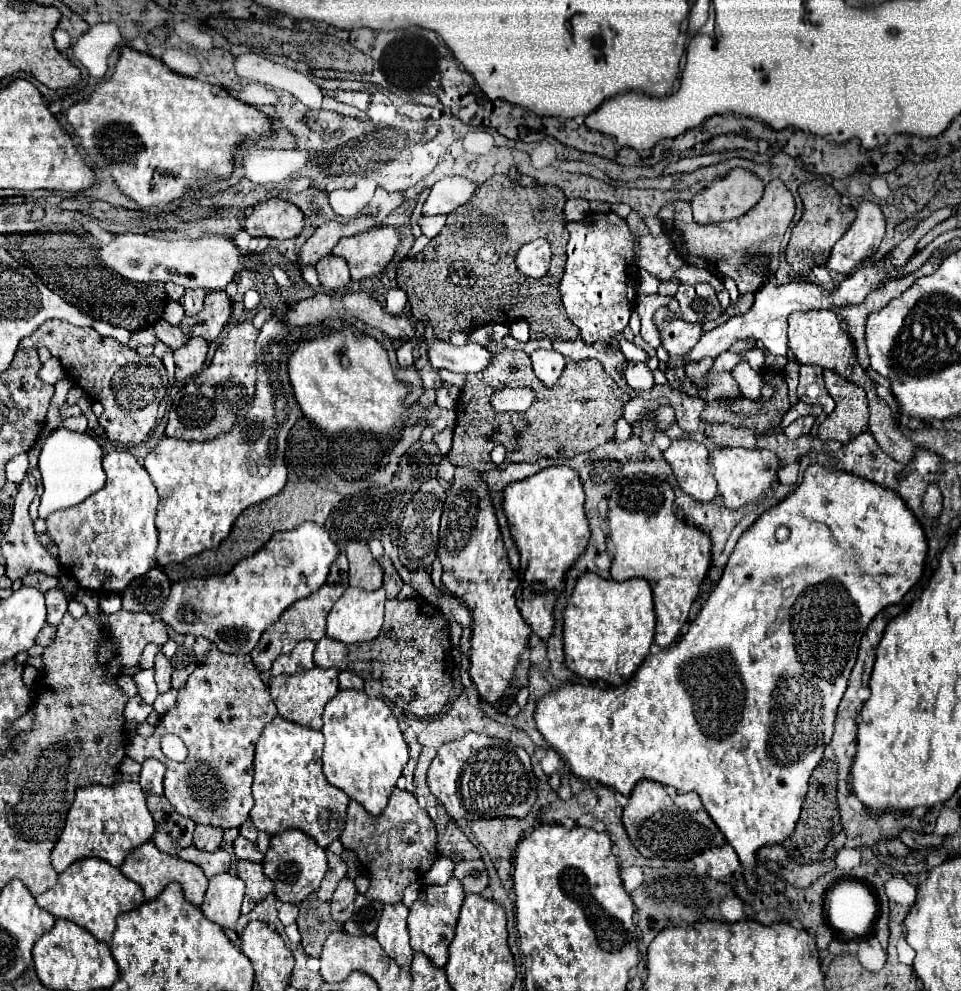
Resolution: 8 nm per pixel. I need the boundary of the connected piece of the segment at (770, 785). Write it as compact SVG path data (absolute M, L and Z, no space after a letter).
M811 464L803 474L801 484L779 504L765 510L757 518L757 522L753 522L741 534L733 554L729 556L721 580L709 594L705 606L697 614L689 632L675 646L665 648L657 654L649 654L645 662L639 666L639 670L635 672L635 676L631 678L631 682L623 686L599 688L599 686L583 686L583 684L565 684L557 690L551 690L537 702L537 710L535 710L537 728L543 734L543 738L549 742L549 746L565 760L571 772L585 782L597 780L621 792L623 796L629 796L629 792L639 780L653 780L663 786L673 786L677 792L695 790L703 800L703 808L709 812L713 822L725 834L727 842L739 854L745 886L755 892L757 876L753 876L753 872L755 872L757 850L767 844L783 842L795 830L797 818L801 814L801 804L807 794L809 776L813 774L815 766L823 756L825 746L833 736L835 712L847 690L847 680L855 664L857 648L863 632L885 606L897 604L911 590L911 586L921 578L927 550L929 546L923 526L919 524L915 514L909 508L905 508L905 502L901 500L901 496L897 496L897 492L889 492L887 488L881 488L879 484L873 484L871 480L865 480L861 476L853 476L851 472L841 472L841 470L825 468L821 464Z

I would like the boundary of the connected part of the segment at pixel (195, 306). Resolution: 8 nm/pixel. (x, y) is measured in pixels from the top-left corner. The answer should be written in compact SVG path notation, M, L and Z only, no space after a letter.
M203 288L185 290L185 294L183 294L183 298L179 300L179 304L183 306L183 310L185 310L187 316L197 314L197 312L203 308Z

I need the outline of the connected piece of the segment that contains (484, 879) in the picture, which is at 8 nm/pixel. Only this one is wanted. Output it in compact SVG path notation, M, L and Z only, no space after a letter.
M483 860L459 862L455 866L453 876L461 880L461 884L463 884L467 894L481 894L487 888L487 884L489 884L489 876L487 876Z

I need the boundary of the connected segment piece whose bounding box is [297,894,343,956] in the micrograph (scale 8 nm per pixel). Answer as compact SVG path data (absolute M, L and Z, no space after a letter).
M309 894L299 904L297 926L301 932L301 946L309 956L319 956L325 938L335 930L343 930L343 926L331 918L329 902L317 900L317 894Z

